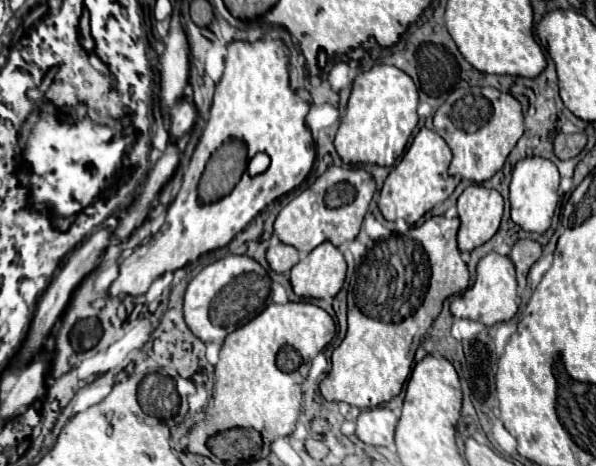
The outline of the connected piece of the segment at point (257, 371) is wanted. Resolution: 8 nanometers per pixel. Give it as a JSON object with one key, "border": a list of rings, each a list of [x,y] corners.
{"border":[[[285,303],[285,305],[267,305],[263,313],[259,313],[255,319],[251,319],[247,325],[235,329],[225,339],[219,361],[215,365],[215,387],[213,387],[213,403],[207,409],[209,415],[209,429],[213,433],[225,431],[225,429],[237,429],[247,427],[261,433],[265,447],[279,439],[287,437],[295,431],[297,417],[301,413],[301,385],[307,379],[309,367],[313,357],[333,339],[335,335],[335,323],[329,313],[325,313],[321,307],[313,303]]]}

